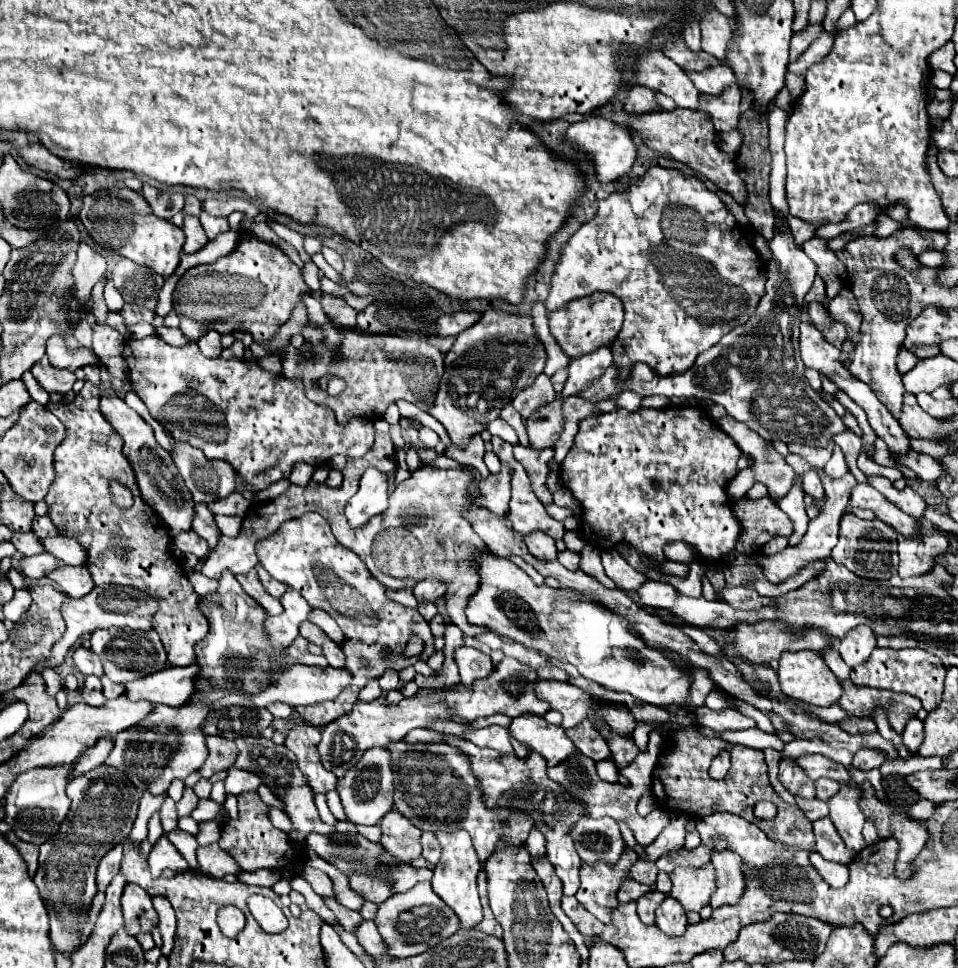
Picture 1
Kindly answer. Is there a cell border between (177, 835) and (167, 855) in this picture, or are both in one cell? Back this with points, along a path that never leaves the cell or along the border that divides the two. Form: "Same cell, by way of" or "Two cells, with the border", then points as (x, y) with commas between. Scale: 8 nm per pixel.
Two cells, with the border (166, 834), (169, 842), (175, 846), (177, 852), (189, 863), (190, 870)

